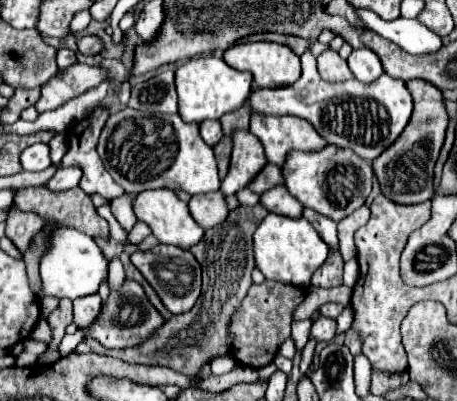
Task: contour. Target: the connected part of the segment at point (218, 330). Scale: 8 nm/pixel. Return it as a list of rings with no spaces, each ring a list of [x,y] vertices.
[[[257,204],[253,208],[239,206],[237,210],[231,210],[229,218],[223,224],[207,230],[203,240],[195,248],[191,248],[191,252],[195,254],[195,258],[199,260],[199,264],[203,268],[203,294],[199,296],[199,300],[195,302],[195,306],[189,312],[167,320],[165,326],[161,326],[157,330],[157,334],[153,334],[141,346],[123,348],[123,350],[121,348],[107,350],[97,340],[86,338],[77,345],[75,352],[107,354],[107,356],[123,358],[125,362],[137,362],[137,364],[139,362],[141,364],[161,364],[161,366],[169,366],[169,368],[197,380],[197,376],[205,364],[209,364],[215,356],[231,350],[233,338],[229,332],[229,322],[253,284],[251,282],[251,272],[255,268],[253,232],[257,230],[257,226],[261,224],[261,220],[267,214],[269,214],[269,210],[261,204]]]

